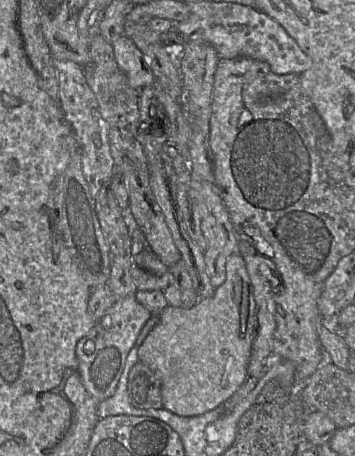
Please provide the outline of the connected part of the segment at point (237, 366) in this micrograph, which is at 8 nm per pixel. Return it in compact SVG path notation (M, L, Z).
M239 254L228 257L225 272L224 282L215 288L210 298L199 299L190 308L167 305L157 315L158 323L138 349L139 360L155 373L160 382L163 408L176 415L196 416L223 405L248 377L257 327L254 289L251 287L244 260Z

